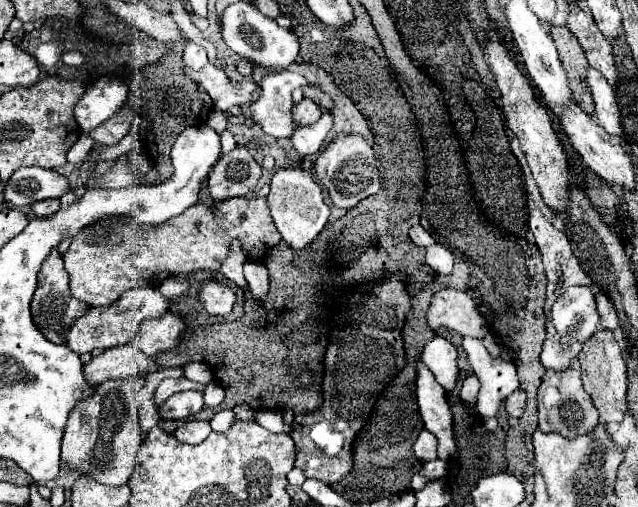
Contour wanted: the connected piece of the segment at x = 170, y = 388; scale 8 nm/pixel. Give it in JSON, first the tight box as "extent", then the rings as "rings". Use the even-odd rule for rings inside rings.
{"extent":[155,377,205,405],"rings":[[[185,377],[181,379],[165,379],[157,391],[155,391],[155,405],[161,405],[169,395],[177,393],[177,391],[185,391],[185,389],[197,389],[197,391],[205,391],[205,385],[199,385],[199,383],[193,383]]]}

